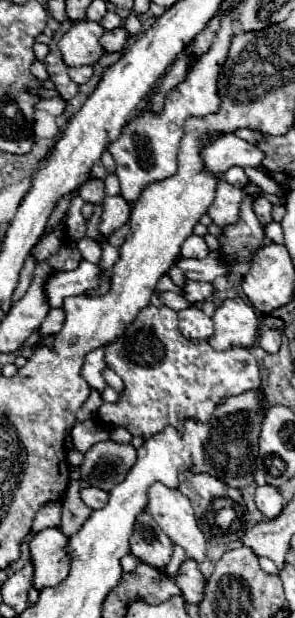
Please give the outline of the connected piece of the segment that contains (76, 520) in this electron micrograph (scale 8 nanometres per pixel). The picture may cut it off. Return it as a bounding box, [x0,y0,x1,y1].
[59,480,91,538]

